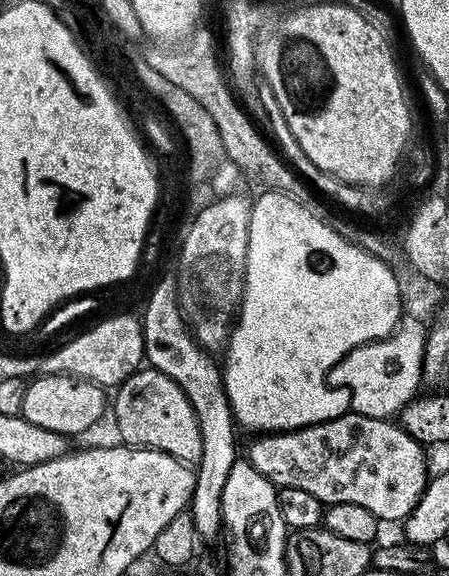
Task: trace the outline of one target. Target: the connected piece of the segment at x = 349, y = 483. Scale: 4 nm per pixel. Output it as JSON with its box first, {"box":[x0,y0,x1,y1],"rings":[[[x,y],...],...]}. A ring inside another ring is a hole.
{"box":[244,412,426,523],"rings":[[[347,412],[314,426],[301,426],[298,430],[266,432],[254,436],[250,447],[245,447],[244,458],[252,468],[266,477],[277,488],[304,488],[324,504],[360,504],[368,508],[383,523],[401,523],[414,511],[426,491],[426,454],[423,443],[417,442],[397,421],[373,418]]]}

